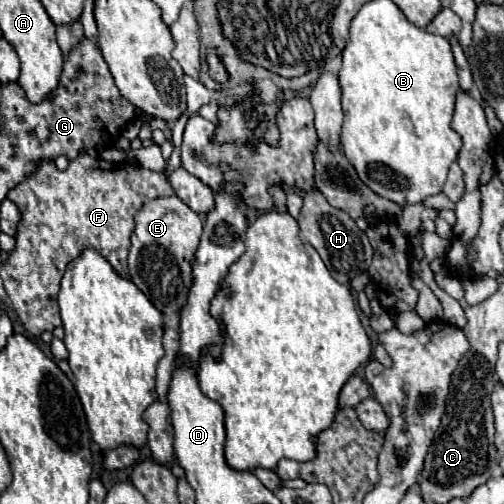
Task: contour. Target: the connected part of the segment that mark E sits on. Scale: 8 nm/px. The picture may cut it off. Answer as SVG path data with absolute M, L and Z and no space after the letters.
M177 195L171 197L159 197L143 205L143 209L137 211L135 215L135 231L131 237L131 249L129 249L129 275L131 281L151 299L151 303L167 317L173 313L179 313L181 307L187 303L187 291L191 287L191 261L193 253L199 247L203 231L203 221L201 217L191 211Z

